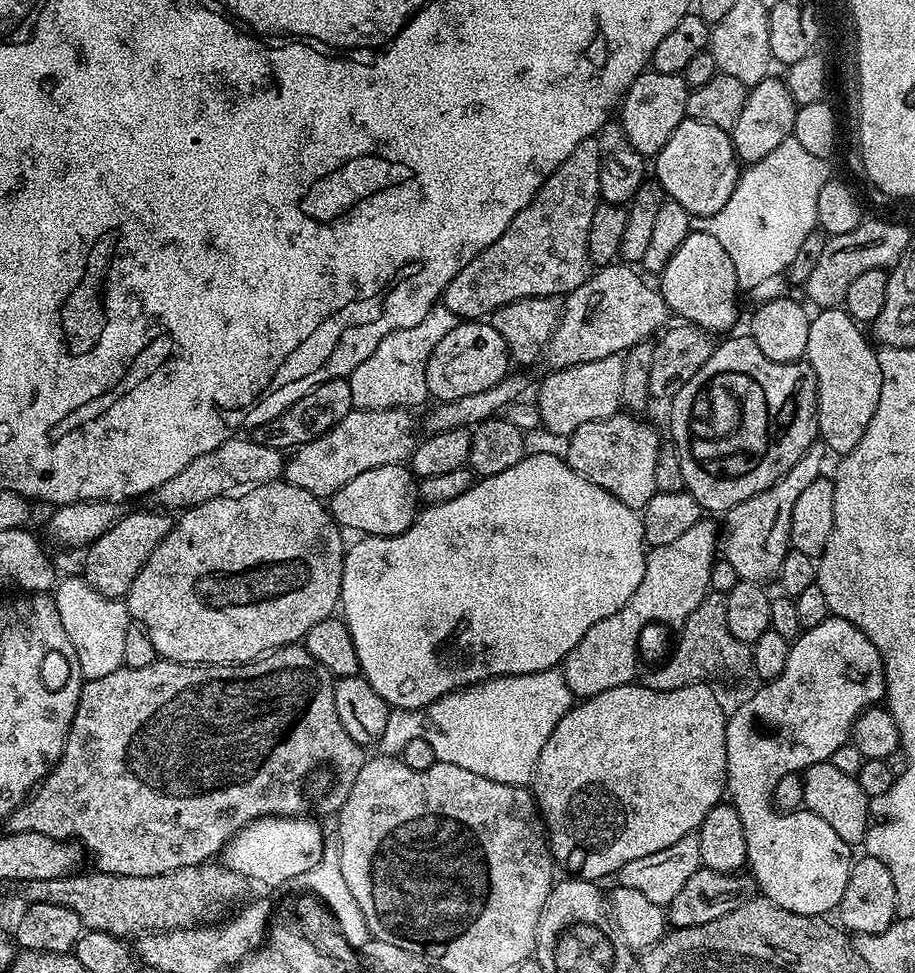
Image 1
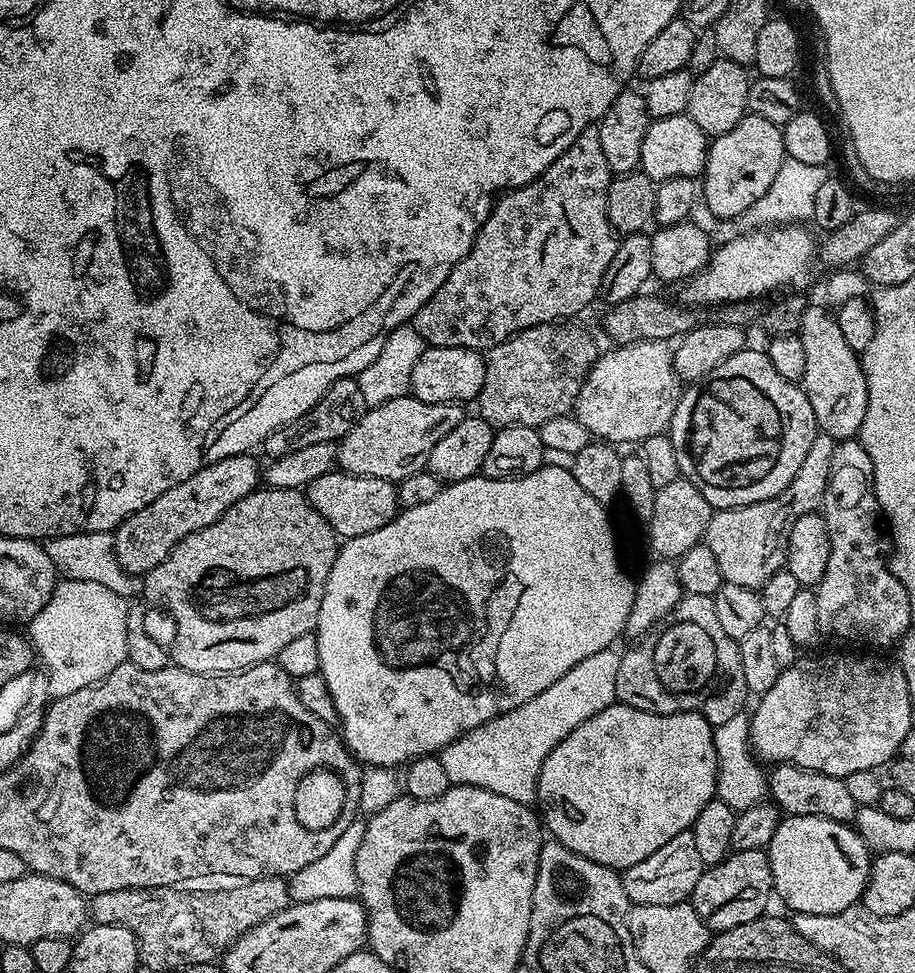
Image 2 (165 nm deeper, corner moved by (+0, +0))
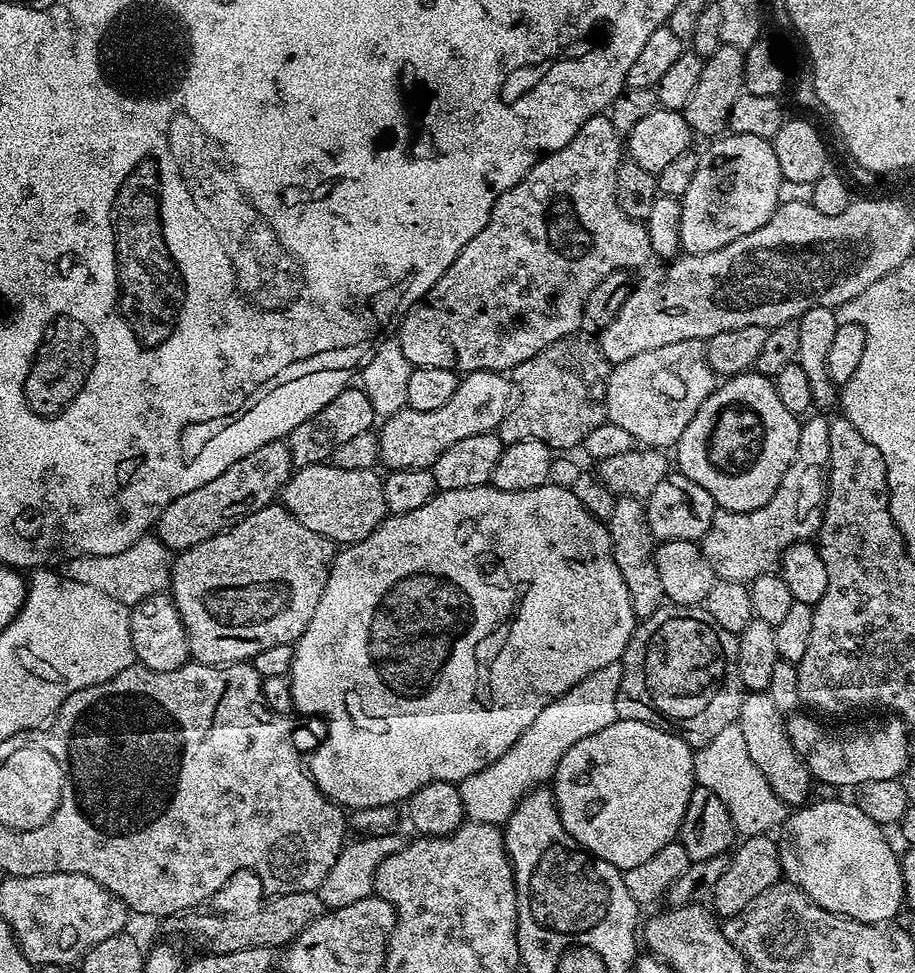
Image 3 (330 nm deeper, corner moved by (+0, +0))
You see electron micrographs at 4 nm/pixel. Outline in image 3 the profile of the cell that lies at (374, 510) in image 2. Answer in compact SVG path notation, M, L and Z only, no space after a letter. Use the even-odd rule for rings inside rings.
M328 462L296 468L284 483L282 503L302 526L314 530L314 534L322 534L340 546L356 544L389 515L386 498L382 498L384 482L378 473L371 468L342 470Z

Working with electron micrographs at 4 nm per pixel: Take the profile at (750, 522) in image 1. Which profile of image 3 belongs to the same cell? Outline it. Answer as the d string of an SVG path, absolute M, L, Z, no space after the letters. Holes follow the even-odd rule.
M809 415L807 417L809 420L805 419L801 423L796 456L792 460L792 465L786 470L786 474L782 474L782 482L778 486L774 498L770 498L770 502L766 502L766 506L753 512L717 511L714 522L710 522L710 530L706 530L702 547L706 562L710 562L710 566L715 570L719 579L751 582L764 572L773 571L779 565L780 557L792 544L797 544L799 540L811 541L819 533L820 520L824 516L824 497L828 495L830 426L827 415L816 415L820 416Z

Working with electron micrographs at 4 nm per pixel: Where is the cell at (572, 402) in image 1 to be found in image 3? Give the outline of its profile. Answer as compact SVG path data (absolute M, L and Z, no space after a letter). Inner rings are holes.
M703 340L670 342L670 346L658 346L658 350L634 354L634 358L626 358L626 362L615 365L609 371L602 389L607 423L622 426L622 430L626 430L626 434L630 434L633 441L649 448L668 450L675 446L678 438L682 438L682 430L690 426L690 418L698 414L698 406L706 402L706 398L718 383L716 373L708 365L708 355L704 346Z

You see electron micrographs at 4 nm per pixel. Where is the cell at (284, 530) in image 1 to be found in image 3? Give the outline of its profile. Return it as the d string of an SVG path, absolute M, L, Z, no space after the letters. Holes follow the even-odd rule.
M273 502L262 510L243 516L223 532L214 534L214 538L206 538L206 542L198 542L198 546L190 546L179 553L172 561L170 595L188 635L188 651L191 659L197 664L239 664L251 661L252 656L258 654L258 650L267 650L269 646L295 645L306 630L306 626L310 626L314 610L318 610L318 598L322 598L322 590L326 590L326 582L337 551L337 545L333 541L327 540L322 534L314 534L314 530L310 530L307 526L302 526L302 522L298 522L298 518L294 518L294 514L290 514L290 510L285 508L283 503Z

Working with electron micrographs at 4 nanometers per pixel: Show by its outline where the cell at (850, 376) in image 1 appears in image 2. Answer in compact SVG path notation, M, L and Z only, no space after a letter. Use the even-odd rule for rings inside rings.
M809 306L806 314L802 314L798 335L806 349L806 374L802 387L810 398L810 410L814 410L817 429L825 436L833 436L837 442L853 439L862 426L862 418L866 418L868 405L866 374L860 356L850 350L835 315L827 307Z

